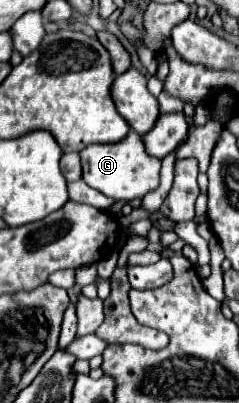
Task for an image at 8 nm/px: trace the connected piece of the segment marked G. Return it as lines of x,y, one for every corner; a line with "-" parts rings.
130,131
122,141
108,143
108,145
88,145
80,151
82,161
82,179
116,201
132,201
142,199
148,191
158,187
158,173
160,173
160,159
148,155
144,151
142,137
136,131

